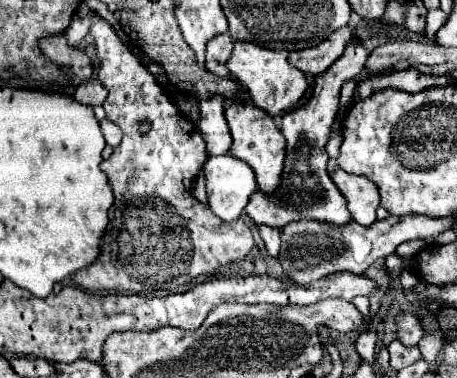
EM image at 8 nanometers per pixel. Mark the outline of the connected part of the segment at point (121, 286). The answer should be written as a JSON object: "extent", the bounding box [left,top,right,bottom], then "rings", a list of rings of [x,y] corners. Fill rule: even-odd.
{"extent":[72,19,254,293],"rings":[[[94,19],[90,35],[96,41],[100,59],[96,77],[108,89],[102,107],[106,119],[116,123],[124,137],[110,159],[100,163],[116,197],[102,255],[98,263],[76,271],[72,275],[74,283],[88,291],[170,293],[200,275],[210,275],[226,263],[246,257],[254,247],[248,225],[242,219],[218,223],[210,207],[192,195],[194,179],[208,159],[198,127],[182,117],[176,103],[162,93],[162,87],[158,87],[130,47],[116,37],[106,19]],[[140,119],[152,123],[154,135],[142,137],[138,133]]]}

